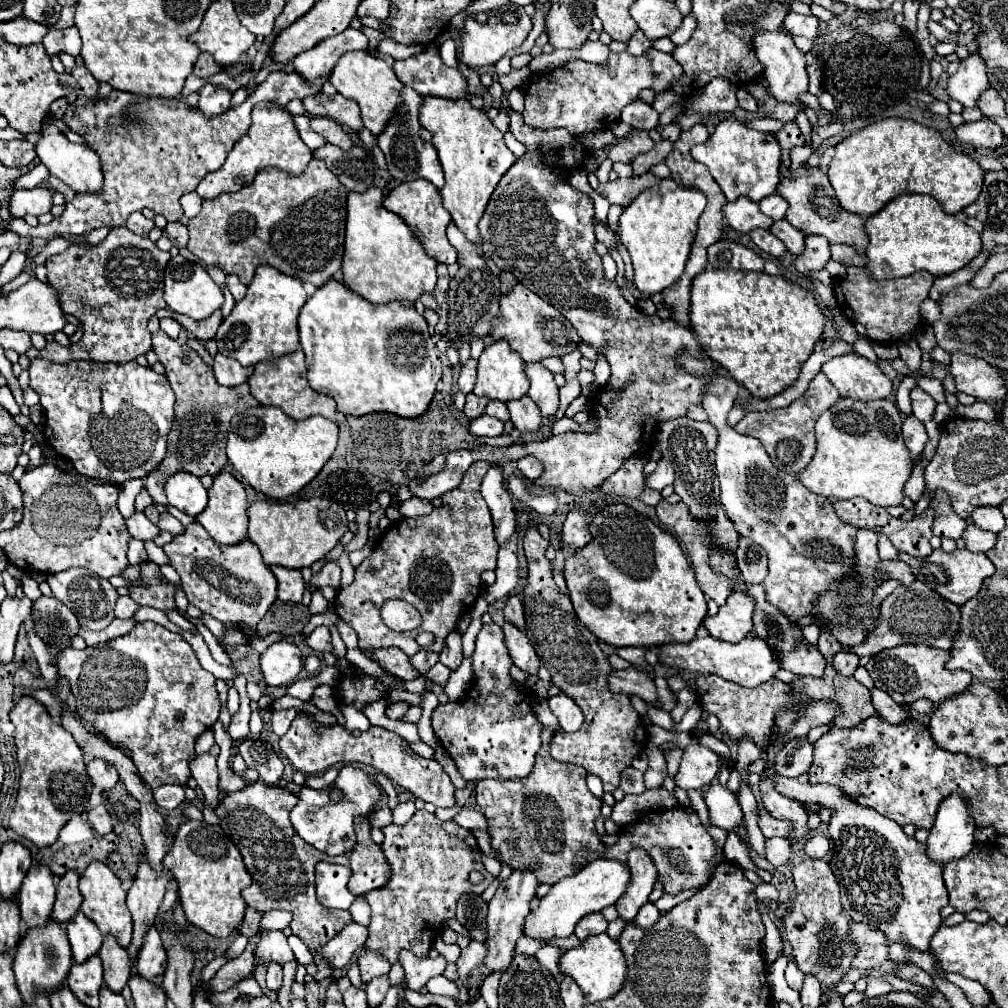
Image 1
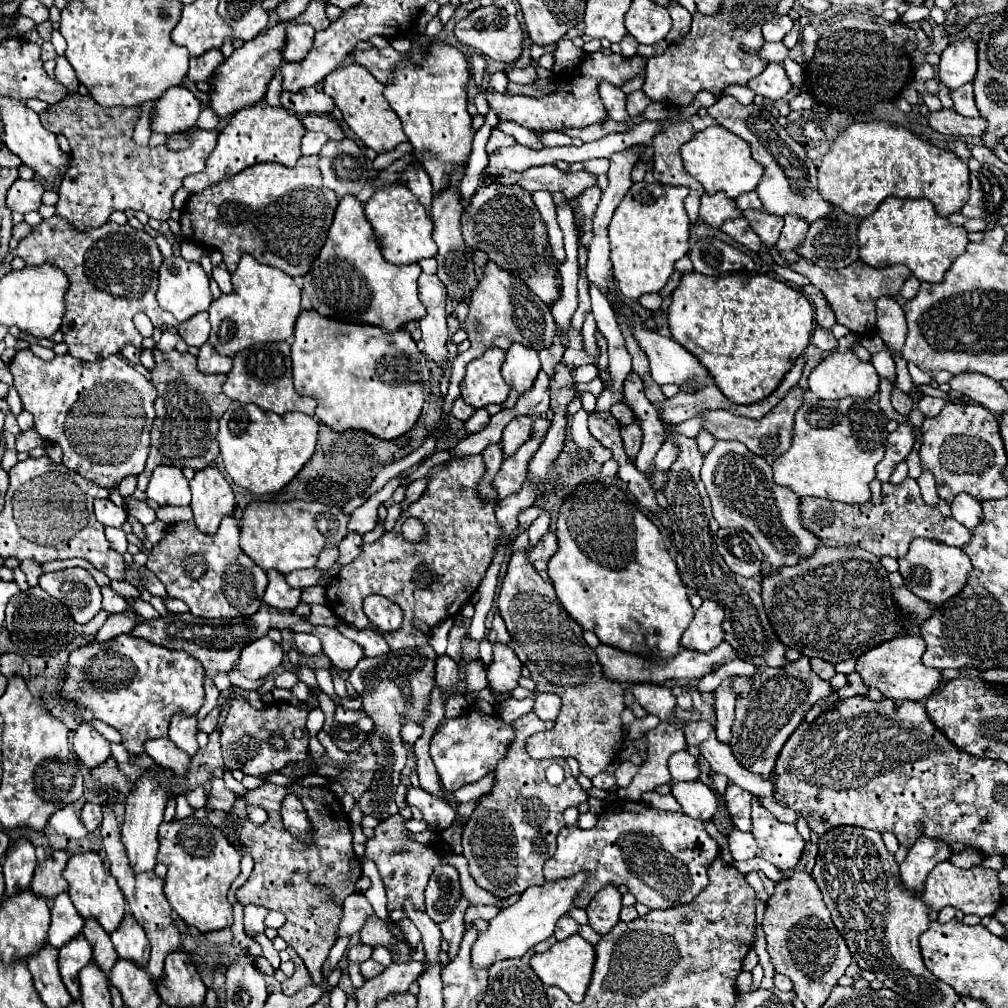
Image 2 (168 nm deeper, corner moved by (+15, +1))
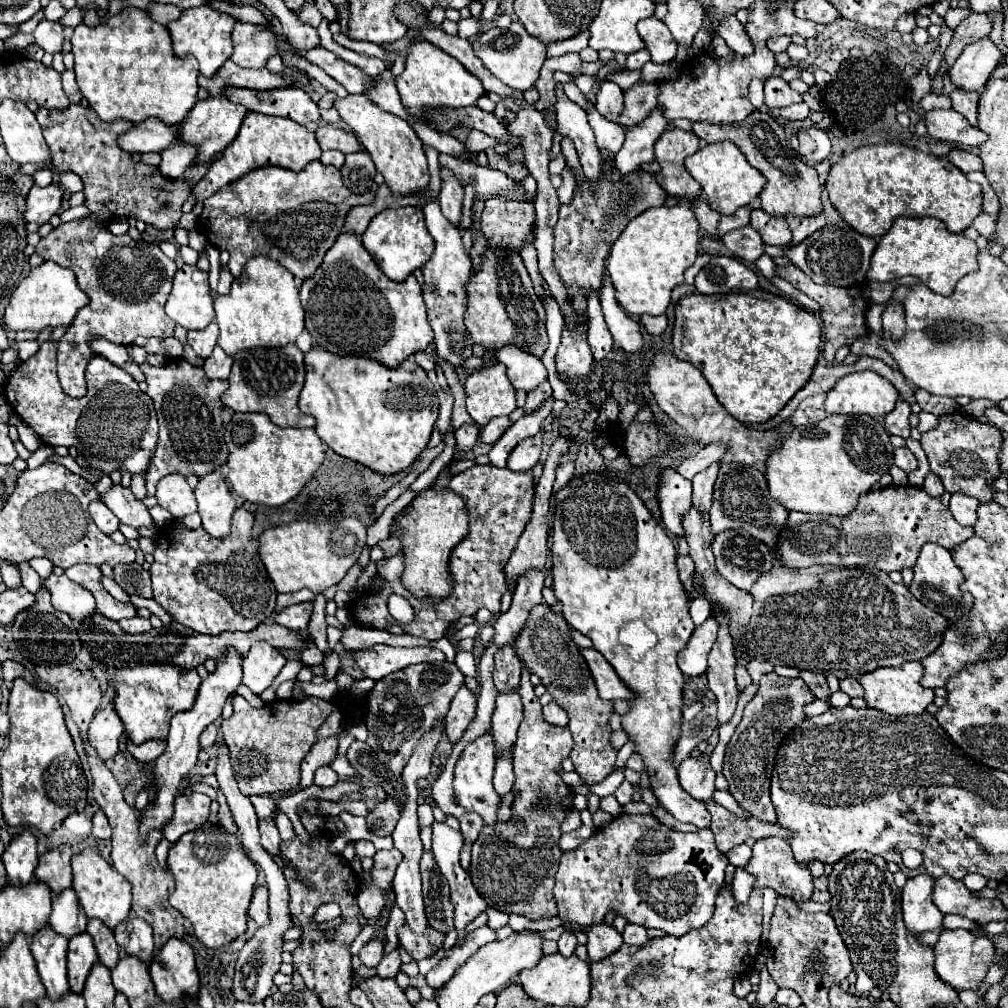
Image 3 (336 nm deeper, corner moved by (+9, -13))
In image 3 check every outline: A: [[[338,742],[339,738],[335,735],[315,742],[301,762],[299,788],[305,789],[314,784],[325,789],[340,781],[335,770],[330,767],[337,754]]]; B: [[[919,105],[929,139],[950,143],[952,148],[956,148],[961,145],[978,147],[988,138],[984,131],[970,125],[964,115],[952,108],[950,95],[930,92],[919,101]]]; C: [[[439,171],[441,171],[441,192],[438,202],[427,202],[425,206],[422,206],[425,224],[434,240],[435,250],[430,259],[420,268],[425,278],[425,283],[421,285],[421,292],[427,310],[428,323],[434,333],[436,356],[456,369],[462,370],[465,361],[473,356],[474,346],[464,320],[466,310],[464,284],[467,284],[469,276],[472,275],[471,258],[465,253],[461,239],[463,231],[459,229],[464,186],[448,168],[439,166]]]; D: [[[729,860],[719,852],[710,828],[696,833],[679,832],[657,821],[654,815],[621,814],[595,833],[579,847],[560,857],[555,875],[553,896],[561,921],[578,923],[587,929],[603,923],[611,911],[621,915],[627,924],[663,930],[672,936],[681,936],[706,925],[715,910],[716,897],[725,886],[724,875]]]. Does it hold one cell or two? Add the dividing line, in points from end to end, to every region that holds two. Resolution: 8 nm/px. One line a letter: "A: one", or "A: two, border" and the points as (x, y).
A: two, border (329, 766), (322, 765), (314, 771), (314, 783)
B: two, border (952, 108), (933, 108), (923, 111)
C: two, border (438, 202), (442, 214), (458, 227)
D: one

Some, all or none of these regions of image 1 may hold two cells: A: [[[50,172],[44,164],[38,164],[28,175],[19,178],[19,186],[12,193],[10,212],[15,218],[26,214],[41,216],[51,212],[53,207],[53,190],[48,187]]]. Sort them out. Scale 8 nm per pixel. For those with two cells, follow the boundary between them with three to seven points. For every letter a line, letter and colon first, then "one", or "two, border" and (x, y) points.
A: two, border (46, 184), (29, 188), (19, 186)

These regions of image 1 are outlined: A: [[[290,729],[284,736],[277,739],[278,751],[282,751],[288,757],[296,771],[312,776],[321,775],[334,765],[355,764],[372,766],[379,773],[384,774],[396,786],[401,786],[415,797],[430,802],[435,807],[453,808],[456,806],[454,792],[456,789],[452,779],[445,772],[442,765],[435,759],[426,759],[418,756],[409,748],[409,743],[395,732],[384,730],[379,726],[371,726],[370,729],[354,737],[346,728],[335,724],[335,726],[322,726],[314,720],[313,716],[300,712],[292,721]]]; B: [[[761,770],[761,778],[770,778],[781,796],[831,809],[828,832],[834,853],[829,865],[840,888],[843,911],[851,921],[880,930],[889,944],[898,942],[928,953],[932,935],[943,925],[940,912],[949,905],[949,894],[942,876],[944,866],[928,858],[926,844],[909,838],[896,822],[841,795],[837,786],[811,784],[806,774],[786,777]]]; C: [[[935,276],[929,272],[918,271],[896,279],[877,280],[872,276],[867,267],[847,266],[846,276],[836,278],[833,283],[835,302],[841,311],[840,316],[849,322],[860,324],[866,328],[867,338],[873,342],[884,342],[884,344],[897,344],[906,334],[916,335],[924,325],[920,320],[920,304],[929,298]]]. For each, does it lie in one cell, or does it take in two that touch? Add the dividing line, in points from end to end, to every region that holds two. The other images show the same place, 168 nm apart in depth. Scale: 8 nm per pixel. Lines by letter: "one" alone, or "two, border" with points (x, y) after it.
A: one
B: one
C: one

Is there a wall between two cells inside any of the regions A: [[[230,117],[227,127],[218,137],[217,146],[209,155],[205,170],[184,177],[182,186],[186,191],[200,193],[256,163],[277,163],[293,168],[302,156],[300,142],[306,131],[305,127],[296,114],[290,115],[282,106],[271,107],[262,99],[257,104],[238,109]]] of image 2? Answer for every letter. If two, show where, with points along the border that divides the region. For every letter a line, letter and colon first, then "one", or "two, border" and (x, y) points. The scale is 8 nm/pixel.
A: one

